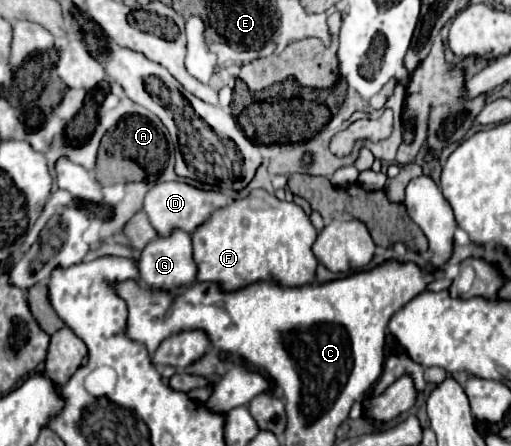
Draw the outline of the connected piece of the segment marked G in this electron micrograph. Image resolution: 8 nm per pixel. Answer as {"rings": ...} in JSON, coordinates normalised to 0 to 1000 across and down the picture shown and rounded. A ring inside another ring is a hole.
{"rings":[[[339,513],[335,527],[327,531],[307,531],[284,549],[272,576],[272,621],[295,639],[295,643],[319,643],[319,648],[339,648],[350,639],[374,639],[382,630],[386,594],[374,576],[374,527],[362,522],[358,513]]]}

